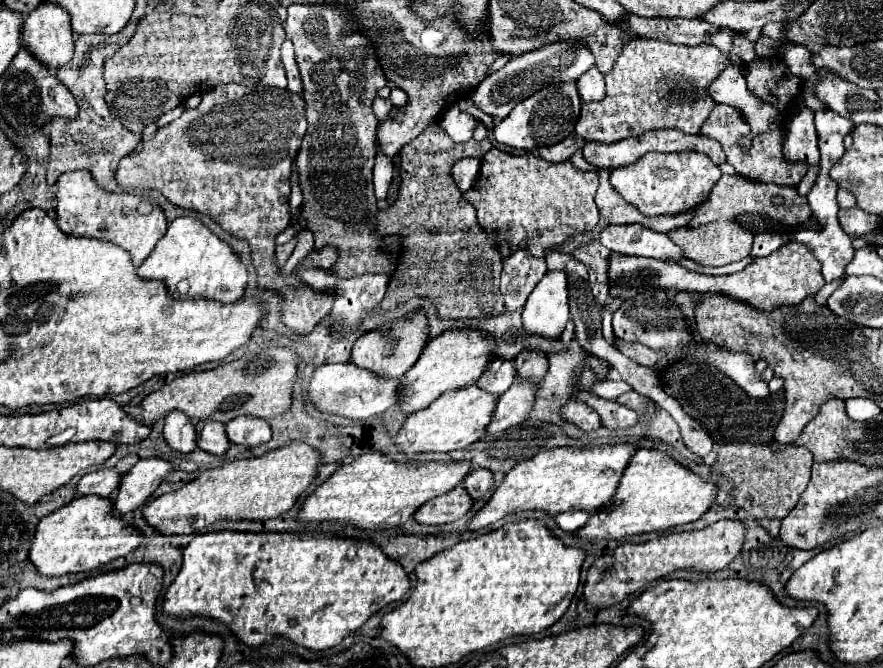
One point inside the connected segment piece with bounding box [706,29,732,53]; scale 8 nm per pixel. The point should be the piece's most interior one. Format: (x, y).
(724, 39)

